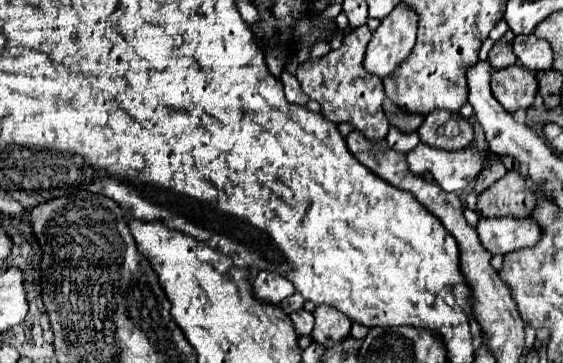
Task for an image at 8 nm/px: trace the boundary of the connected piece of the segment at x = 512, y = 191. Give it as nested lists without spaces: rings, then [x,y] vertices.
[[[506,172],[498,182],[478,196],[476,212],[480,216],[496,218],[526,218],[534,208],[534,194],[530,192],[520,172]]]

